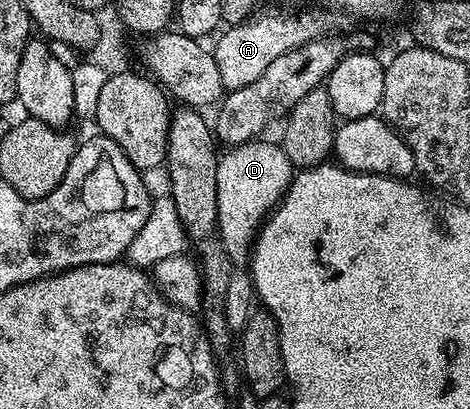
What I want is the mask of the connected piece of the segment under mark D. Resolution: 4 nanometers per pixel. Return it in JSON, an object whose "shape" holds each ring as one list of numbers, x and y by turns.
{"shape":[[256,140,230,147,220,157,217,170,217,237,233,264,228,291,225,292,225,320,232,333,240,333,255,304,249,269,252,246,259,227,287,193,295,167,280,143]]}

